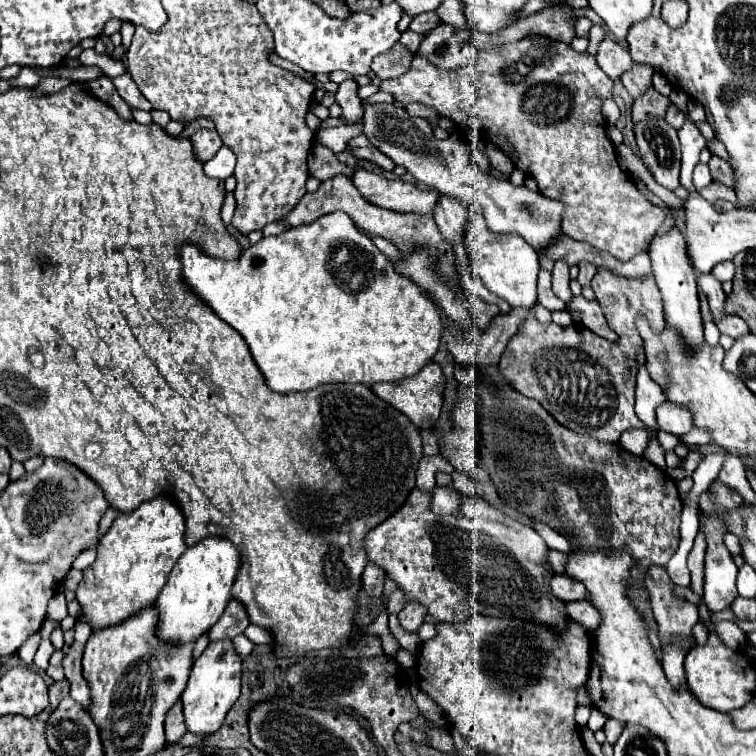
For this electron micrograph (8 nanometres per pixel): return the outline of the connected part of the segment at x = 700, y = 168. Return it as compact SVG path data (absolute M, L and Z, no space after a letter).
M698 162L696 168L694 168L694 186L700 190L700 186L708 186L710 182L712 182L712 176L710 176L708 166Z

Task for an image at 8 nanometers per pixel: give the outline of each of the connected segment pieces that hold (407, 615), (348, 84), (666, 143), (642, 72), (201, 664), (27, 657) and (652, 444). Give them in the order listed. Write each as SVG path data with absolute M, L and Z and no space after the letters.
M408 600L408 604L406 604L404 610L400 612L400 624L402 624L408 632L418 632L418 628L422 626L426 614L428 614L426 606L422 606L420 602Z
M346 80L338 86L334 98L336 98L336 104L340 104L342 108L342 120L346 124L360 124L362 122L362 100L358 98L356 94L356 88L358 84L354 80Z
M664 116L644 118L634 124L638 152L654 180L670 190L680 186L680 142Z
M634 64L630 70L626 70L620 76L620 80L626 86L626 90L630 92L630 96L636 98L652 84L652 74L654 74L652 66L648 66L648 64Z
M232 640L210 642L204 654L194 662L188 686L182 694L186 728L192 734L216 734L226 718L226 712L232 708L236 698L240 696L240 676L242 676L242 660L236 654Z
M32 634L20 648L18 648L18 656L24 660L24 664L32 666L32 660L34 660L34 654L38 650L38 644L40 644L40 634Z
M651 428L651 438L649 440L648 446L644 452L644 458L646 458L650 463L654 464L656 467L666 470L665 462L665 451L659 444L656 436L656 432Z

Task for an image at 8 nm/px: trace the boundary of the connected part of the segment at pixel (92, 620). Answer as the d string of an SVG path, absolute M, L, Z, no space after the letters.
M166 494L140 504L140 508L136 508L130 514L120 514L114 520L112 528L106 532L106 536L102 536L102 540L100 540L96 562L82 572L84 578L76 590L76 600L82 608L82 620L88 622L92 626L92 630L102 630L108 626L122 624L124 620L132 618L140 610L154 606L162 586L168 580L172 566L184 552L186 552L184 516L182 516L180 508L176 506L176 502L170 500Z

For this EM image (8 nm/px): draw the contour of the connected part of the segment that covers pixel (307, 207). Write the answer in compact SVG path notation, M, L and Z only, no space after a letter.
M336 176L336 178L330 178L330 180L324 180L320 182L318 190L316 192L310 192L310 194L304 194L302 202L296 204L296 208L286 216L286 222L292 226L302 226L302 224L310 224L314 220L318 220L320 216L324 214L330 214L330 212L346 212L358 226L362 226L364 230L372 232L372 234L378 234L378 236L384 236L384 238L390 238L394 242L394 246L398 246L402 252L410 252L412 248L416 246L434 246L434 248L440 248L442 252L442 258L438 262L438 272L442 274L442 278L454 286L456 290L456 284L454 284L454 252L450 244L446 244L446 240L442 238L436 222L432 216L420 216L420 214L400 214L400 212L392 212L386 208L376 208L372 206L370 202L366 202L362 198L362 194L356 190L356 186L352 184L350 178L346 176Z

